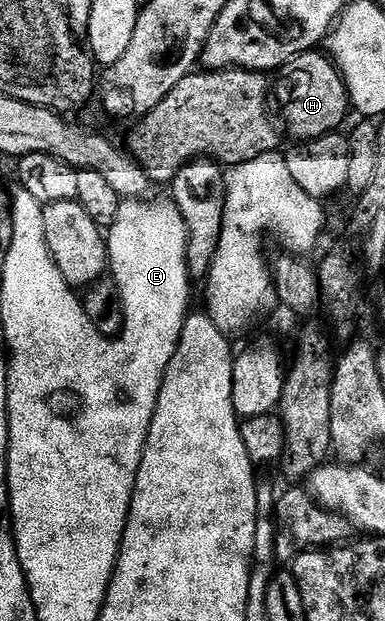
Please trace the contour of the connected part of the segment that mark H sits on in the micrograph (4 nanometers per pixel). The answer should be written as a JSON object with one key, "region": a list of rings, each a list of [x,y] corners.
{"region":[[[311,50],[309,52],[301,52],[299,56],[294,56],[282,67],[280,70],[280,76],[283,76],[286,79],[286,105],[282,108],[282,120],[281,123],[284,125],[286,123],[286,128],[291,132],[295,137],[293,138],[298,142],[305,142],[307,140],[315,140],[316,138],[320,138],[321,136],[326,136],[329,132],[339,131],[343,126],[342,123],[346,120],[346,115],[351,115],[352,109],[350,107],[350,95],[348,94],[348,90],[346,89],[346,83],[344,82],[344,78],[338,72],[337,66],[334,64],[333,60],[330,59],[329,55],[325,51],[322,50]]]}

